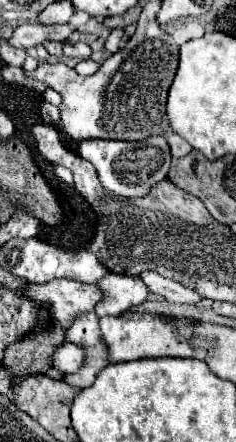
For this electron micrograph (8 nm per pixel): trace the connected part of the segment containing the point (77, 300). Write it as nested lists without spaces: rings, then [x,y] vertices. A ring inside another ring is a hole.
[[[52,280],[50,284],[30,284],[26,296],[48,302],[54,322],[68,328],[74,316],[94,310],[94,306],[104,298],[96,284],[84,284],[78,280]]]

